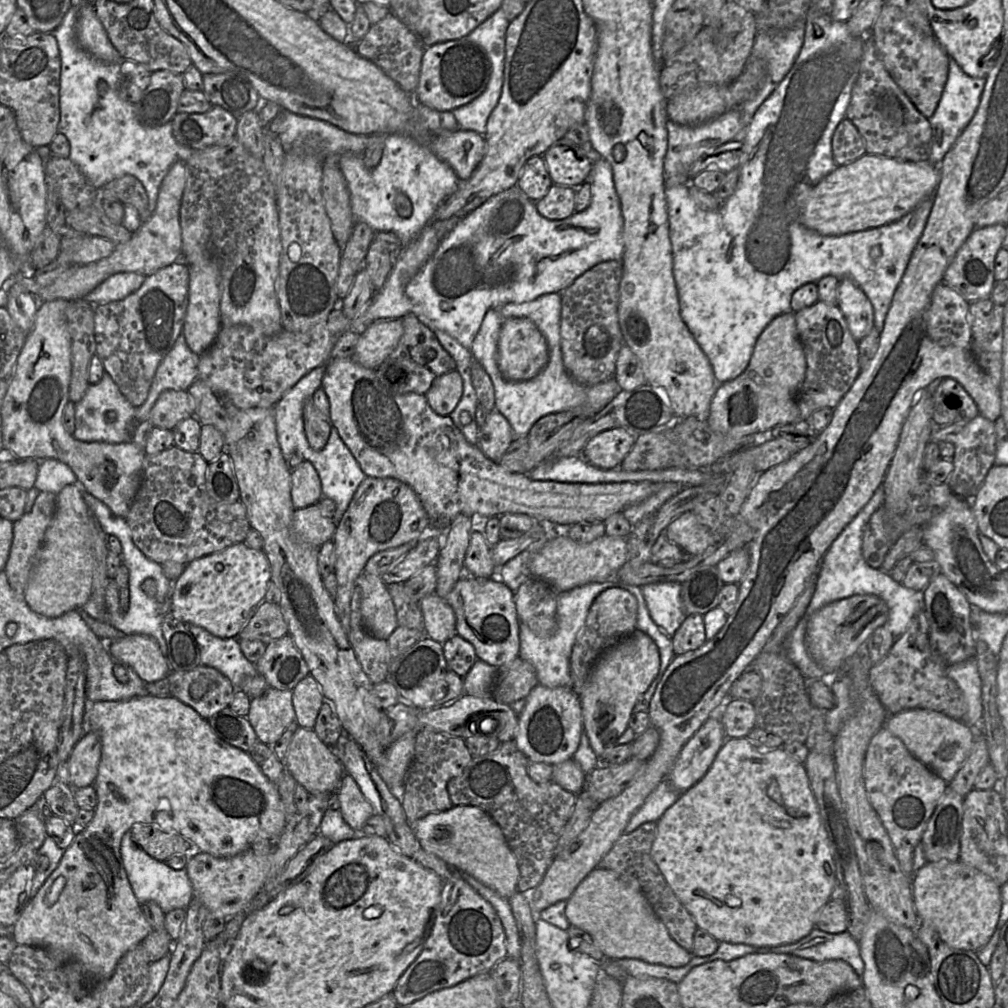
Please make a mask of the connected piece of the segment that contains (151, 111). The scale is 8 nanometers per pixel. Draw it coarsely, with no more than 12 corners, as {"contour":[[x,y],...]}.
{"contour":[[151,73],[135,103],[146,128],[169,123],[185,89],[182,75]]}

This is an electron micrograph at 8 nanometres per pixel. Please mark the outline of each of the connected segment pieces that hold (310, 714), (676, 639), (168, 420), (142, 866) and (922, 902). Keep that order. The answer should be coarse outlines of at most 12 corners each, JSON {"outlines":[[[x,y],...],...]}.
{"outlines":[[[314,677],[294,689],[299,727],[313,729],[325,701]],[[688,615],[672,638],[676,656],[706,642],[702,615]],[[165,390],[147,419],[173,430],[194,416],[187,391]],[[122,836],[120,854],[140,905],[188,907],[186,868],[174,870]],[[960,860],[916,871],[919,920],[949,947],[989,942],[1001,887]]]}

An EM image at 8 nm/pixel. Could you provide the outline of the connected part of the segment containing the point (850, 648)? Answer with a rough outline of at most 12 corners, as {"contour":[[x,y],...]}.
{"contour":[[854,595],[817,610],[807,650],[839,670],[884,625],[887,604]]}

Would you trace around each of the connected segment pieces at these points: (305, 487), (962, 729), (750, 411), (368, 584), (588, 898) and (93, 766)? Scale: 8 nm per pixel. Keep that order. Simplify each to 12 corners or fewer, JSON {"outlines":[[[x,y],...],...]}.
{"outlines":[[[309,461],[291,470],[295,509],[322,498],[319,475]],[[928,709],[884,727],[947,783],[967,760],[974,729]],[[795,312],[718,385],[714,432],[767,436],[798,422],[806,369]],[[362,572],[361,615],[366,630],[388,640],[398,626],[388,585]],[[597,867],[565,915],[607,959],[674,968],[671,938],[634,877]],[[86,732],[62,766],[74,789],[94,784],[98,732]]]}

